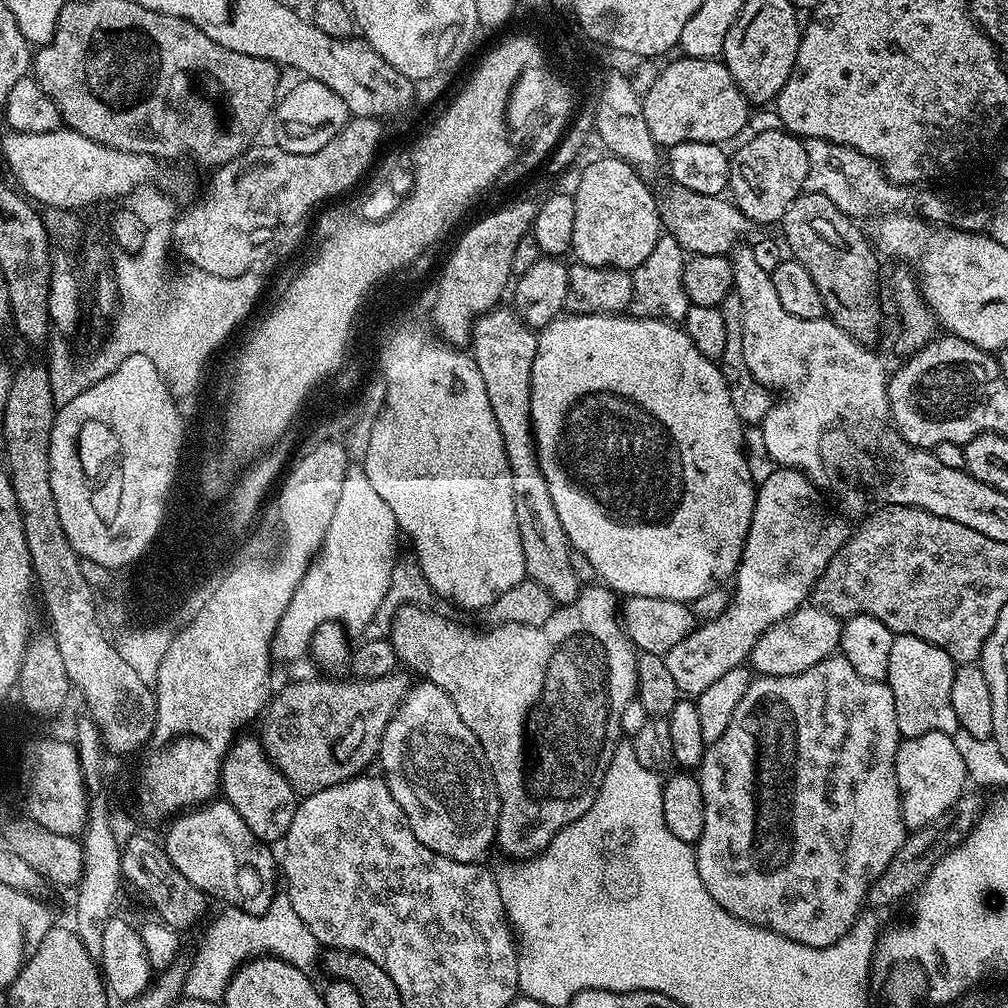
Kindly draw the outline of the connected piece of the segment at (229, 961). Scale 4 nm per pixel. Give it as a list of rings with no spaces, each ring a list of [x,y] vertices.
[[[278,892],[262,915],[252,915],[232,905],[223,910],[209,926],[196,958],[187,967],[183,991],[187,999],[219,1003],[237,969],[262,956],[273,956],[307,972],[312,970],[315,962],[317,965],[321,945],[295,913],[287,893]]]

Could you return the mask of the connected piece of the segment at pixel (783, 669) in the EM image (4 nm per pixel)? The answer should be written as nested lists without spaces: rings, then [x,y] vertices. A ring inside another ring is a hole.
[[[801,606],[770,626],[770,630],[763,632],[758,642],[754,642],[750,657],[751,671],[760,676],[802,674],[802,670],[818,666],[818,662],[839,649],[841,627],[841,617],[815,606]]]

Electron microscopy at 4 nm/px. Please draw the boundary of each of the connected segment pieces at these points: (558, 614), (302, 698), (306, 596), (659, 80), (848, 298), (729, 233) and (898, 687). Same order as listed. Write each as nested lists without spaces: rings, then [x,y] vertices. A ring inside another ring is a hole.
[[[600,582],[581,587],[574,603],[557,607],[556,611],[550,614],[550,618],[546,618],[541,628],[521,624],[498,624],[489,627],[487,629],[489,632],[475,632],[474,629],[467,628],[464,624],[455,624],[454,621],[447,620],[446,617],[439,616],[436,612],[428,613],[426,609],[427,607],[416,604],[405,604],[396,611],[396,616],[392,620],[390,643],[396,652],[397,661],[409,673],[417,672],[420,675],[417,677],[446,690],[446,694],[450,694],[450,702],[454,702],[454,707],[458,710],[458,718],[462,718],[462,722],[466,722],[466,726],[474,730],[500,795],[500,823],[496,840],[498,844],[503,844],[504,852],[508,855],[505,857],[521,861],[537,856],[554,839],[561,828],[570,826],[570,822],[582,818],[582,814],[586,814],[586,810],[594,806],[594,798],[602,786],[604,775],[610,766],[610,758],[614,758],[614,750],[622,740],[620,730],[622,710],[626,710],[626,706],[636,695],[638,652],[633,648],[630,638],[624,632],[623,624],[620,623],[617,593]]]
[[[397,670],[388,676],[372,676],[367,679],[300,680],[297,684],[286,685],[281,692],[279,689],[269,699],[268,707],[262,713],[264,725],[260,728],[258,739],[273,766],[301,797],[318,794],[318,790],[326,790],[335,784],[352,780],[371,769],[368,767],[379,757],[382,734],[386,734],[386,726],[406,698],[410,676],[407,671]]]
[[[349,463],[346,482],[342,482],[342,494],[330,521],[330,530],[326,530],[324,545],[306,570],[302,582],[298,582],[290,606],[286,606],[286,614],[282,614],[278,622],[278,630],[272,639],[272,654],[277,661],[307,657],[312,635],[318,626],[329,622],[341,625],[348,634],[364,633],[390,590],[390,578],[398,559],[396,536],[394,510],[390,510],[374,486],[370,486],[363,463]]]
[[[681,55],[680,60],[672,60],[660,73],[656,76],[656,81],[648,88],[648,93],[645,91],[642,96],[644,105],[644,117],[646,118],[646,126],[650,130],[650,134],[654,138],[657,146],[671,146],[673,144],[681,144],[682,142],[710,142],[721,146],[727,145],[727,140],[732,140],[740,131],[744,132],[748,127],[748,119],[750,115],[749,101],[744,99],[740,88],[734,82],[734,78],[730,74],[730,70],[719,59],[703,60],[702,58],[694,58],[693,56]]]
[[[801,191],[786,206],[786,214],[779,222],[779,227],[784,228],[783,243],[786,248],[788,243],[792,251],[791,259],[810,270],[810,278],[814,278],[814,286],[822,294],[827,319],[846,329],[861,344],[872,346],[880,332],[880,312],[876,309],[876,275],[880,264],[869,237],[868,240],[864,237],[859,226],[826,195],[806,191]]]
[[[671,185],[668,196],[660,196],[658,207],[663,231],[684,247],[692,256],[728,256],[741,243],[740,240],[754,228],[752,221],[738,210],[731,199],[710,194],[694,194],[686,186]]]
[[[896,636],[890,646],[890,666],[886,683],[894,694],[894,710],[898,714],[901,737],[921,736],[931,732],[956,733],[960,723],[950,706],[950,690],[954,686],[957,665],[946,650],[913,636]]]

